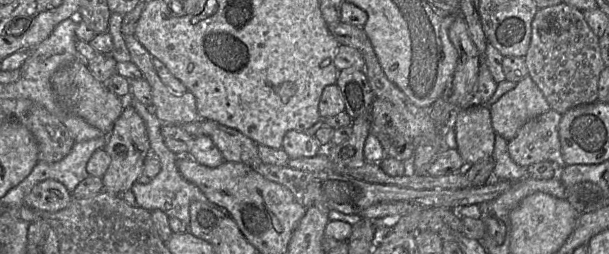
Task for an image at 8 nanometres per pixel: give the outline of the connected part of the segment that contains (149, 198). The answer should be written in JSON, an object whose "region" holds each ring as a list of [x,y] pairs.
{"region":[[[129,98],[129,104],[134,106],[138,114],[143,119],[150,143],[150,151],[158,157],[161,165],[160,172],[150,183],[135,183],[132,186],[131,192],[135,196],[137,206],[148,211],[159,209],[165,212],[169,217],[178,218],[187,226],[190,222],[190,204],[194,201],[200,201],[208,204],[225,216],[230,216],[230,213],[226,208],[211,202],[196,185],[190,183],[181,176],[177,168],[178,156],[170,151],[165,145],[161,134],[162,123],[157,119],[153,110],[147,108],[139,102],[134,101],[132,98]]]}

